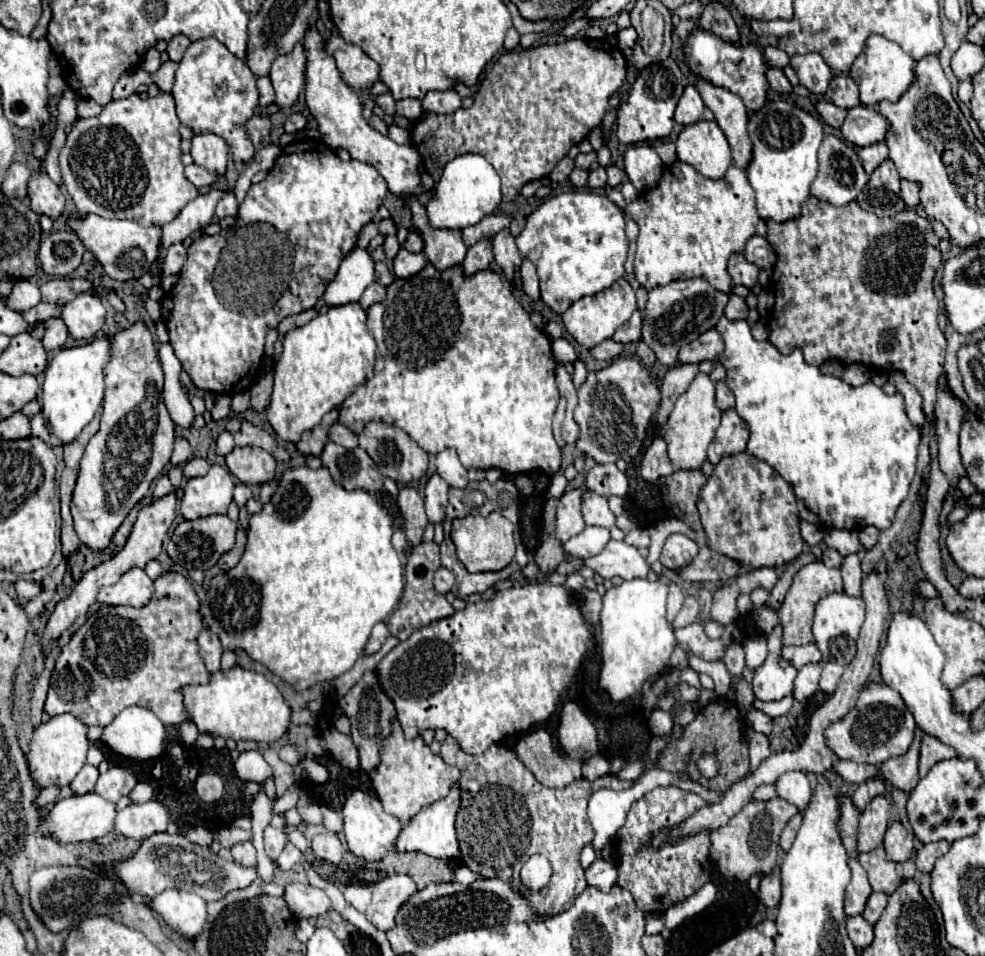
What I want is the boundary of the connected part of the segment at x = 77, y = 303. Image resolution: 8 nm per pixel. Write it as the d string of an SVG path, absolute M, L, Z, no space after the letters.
M78 295L64 305L60 319L74 339L92 341L104 325L106 309L98 295Z

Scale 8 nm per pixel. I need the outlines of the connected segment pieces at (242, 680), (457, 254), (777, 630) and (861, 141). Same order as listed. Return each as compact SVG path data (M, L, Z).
M242 667L216 671L210 675L206 685L186 685L180 693L184 697L184 707L190 721L200 733L208 733L212 737L272 743L290 727L290 707L284 703L278 687L264 675Z
M424 207L412 209L412 223L424 237L424 257L438 271L460 265L464 261L468 247L464 245L460 231L430 227Z
M776 625L772 633L766 635L768 657L762 667L754 673L754 695L760 701L780 701L792 691L796 669L782 657L782 625Z
M864 105L852 107L842 125L844 139L856 147L880 143L886 139L888 133L890 133L890 123L886 121L886 117L880 115L876 109Z

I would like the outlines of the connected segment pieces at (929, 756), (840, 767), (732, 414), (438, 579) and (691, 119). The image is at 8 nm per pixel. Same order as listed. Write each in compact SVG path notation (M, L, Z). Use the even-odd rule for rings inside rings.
M922 735L922 747L920 747L920 777L924 777L930 767L942 759L950 759L956 757L954 747L944 745L940 739L932 737L932 735Z
M834 759L832 771L836 775L840 775L844 781L860 785L862 781L868 781L870 777L874 777L876 767L874 765L858 765L854 761L844 761L844 759Z
M728 409L726 413L722 413L722 423L716 429L716 437L714 437L714 441L718 443L714 445L716 457L708 457L708 459L716 465L722 455L742 453L746 449L746 437L748 437L746 423L742 421L742 417L738 417L734 409Z
M440 567L438 571L436 571L436 577L434 577L434 587L436 587L436 591L438 593L442 593L442 595L446 595L452 587L454 587L454 575L452 575L452 571L448 571L446 567Z
M688 83L684 93L682 93L682 97L680 97L680 101L678 101L674 119L680 125L692 125L692 123L700 121L702 111L704 111L704 103L700 99L700 93L696 91L696 87L692 83Z

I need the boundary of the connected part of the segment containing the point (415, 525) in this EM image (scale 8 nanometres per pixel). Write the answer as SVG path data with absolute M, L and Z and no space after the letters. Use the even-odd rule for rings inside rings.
M402 487L398 495L398 507L404 517L404 533L410 547L416 547L422 541L424 527L428 525L428 517L424 513L424 501L414 487Z

